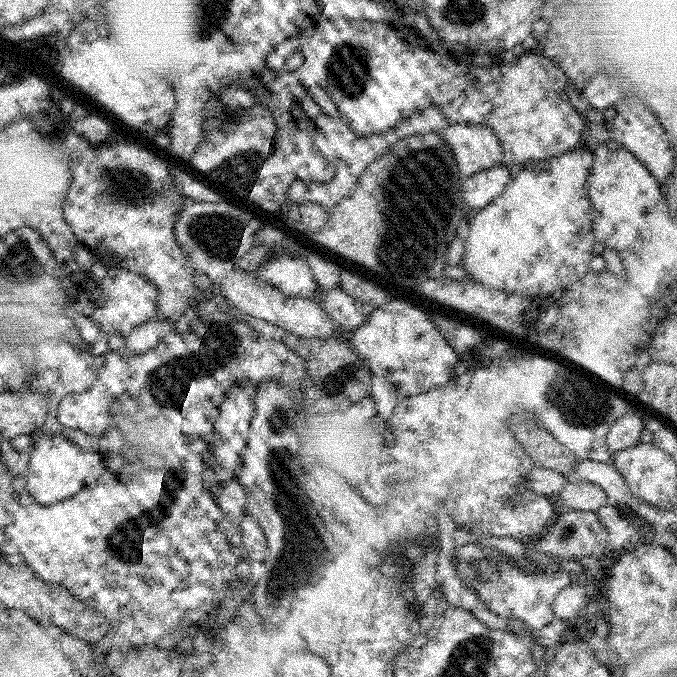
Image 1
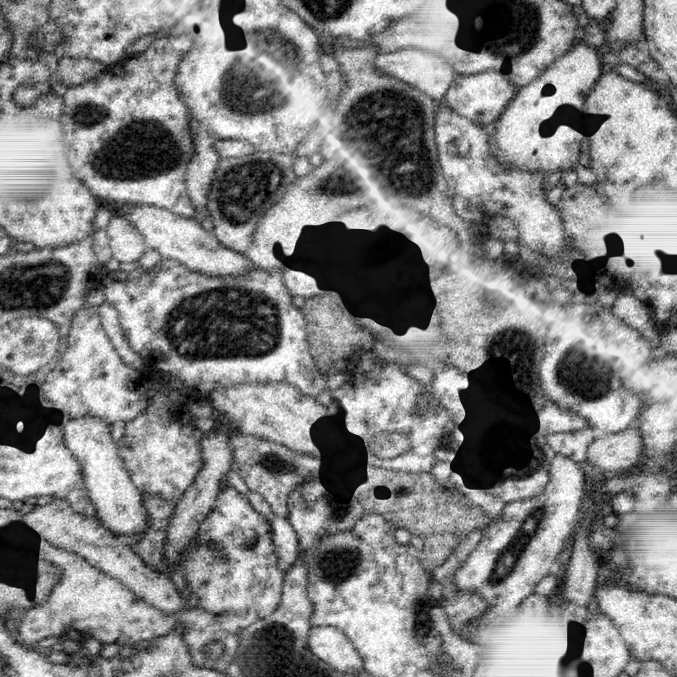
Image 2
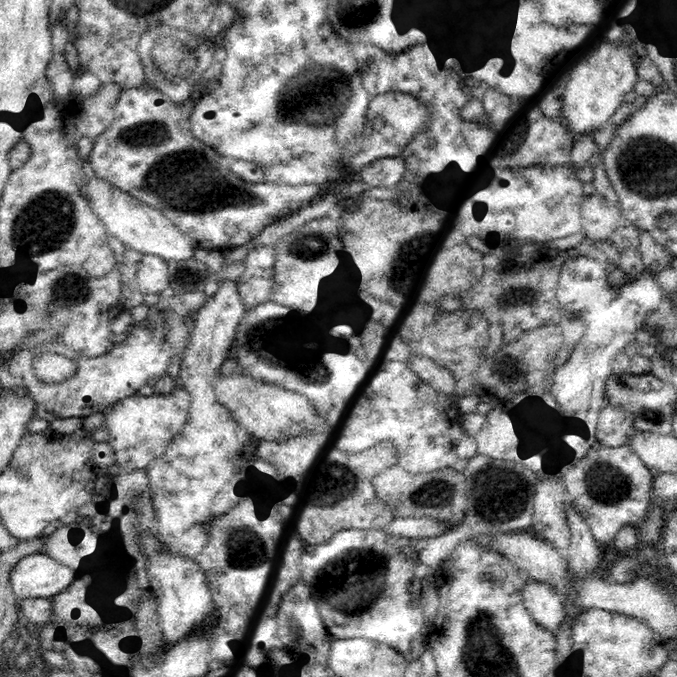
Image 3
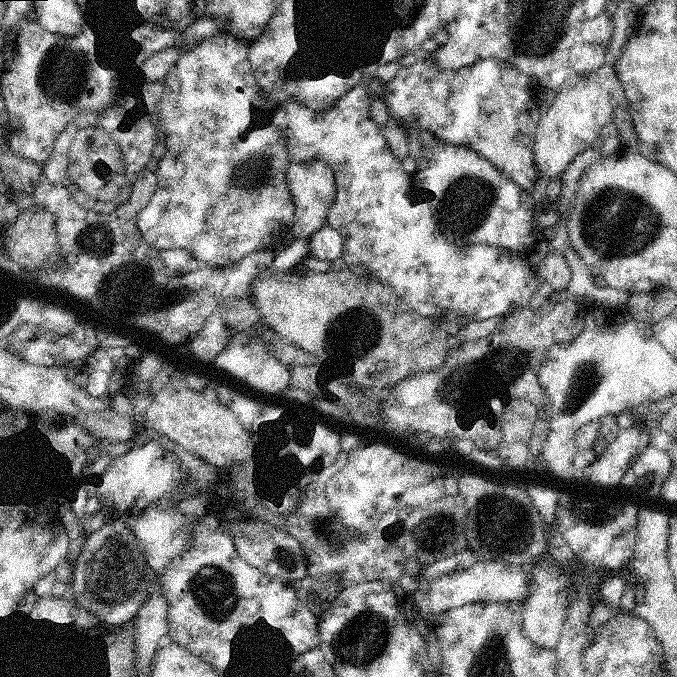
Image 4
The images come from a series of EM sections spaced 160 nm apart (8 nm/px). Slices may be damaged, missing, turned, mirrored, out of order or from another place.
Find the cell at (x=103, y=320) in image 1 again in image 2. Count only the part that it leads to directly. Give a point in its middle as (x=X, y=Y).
(x=128, y=245)

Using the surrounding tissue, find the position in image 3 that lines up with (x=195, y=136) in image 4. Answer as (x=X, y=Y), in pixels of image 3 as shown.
(x=268, y=46)

